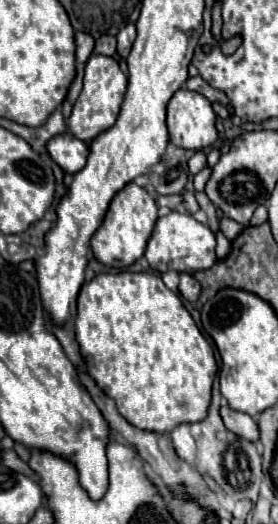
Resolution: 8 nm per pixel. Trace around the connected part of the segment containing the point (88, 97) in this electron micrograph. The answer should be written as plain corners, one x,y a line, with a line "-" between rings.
93,54
87,64
85,64
85,78
83,78
83,90
79,100
73,106
71,118
67,120
67,126
71,130
71,134
79,140
91,142
95,140
101,132
109,130
119,114
123,96
127,90
127,76
123,74
123,70
119,68
117,60
111,56
101,56
101,54

